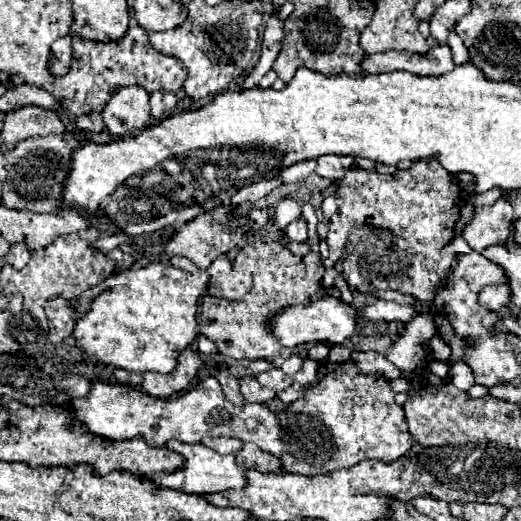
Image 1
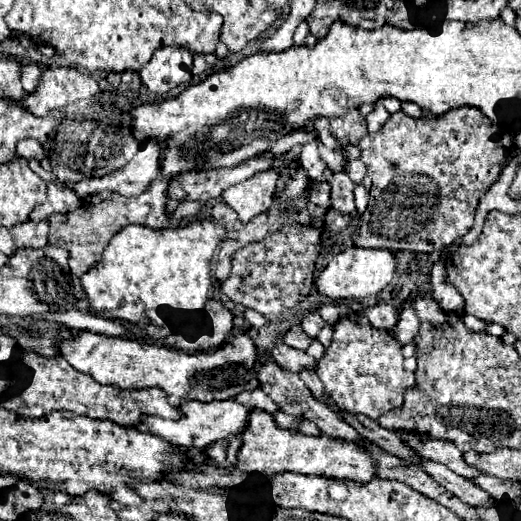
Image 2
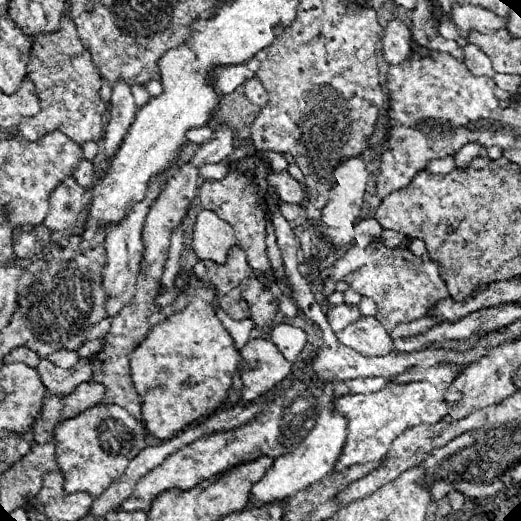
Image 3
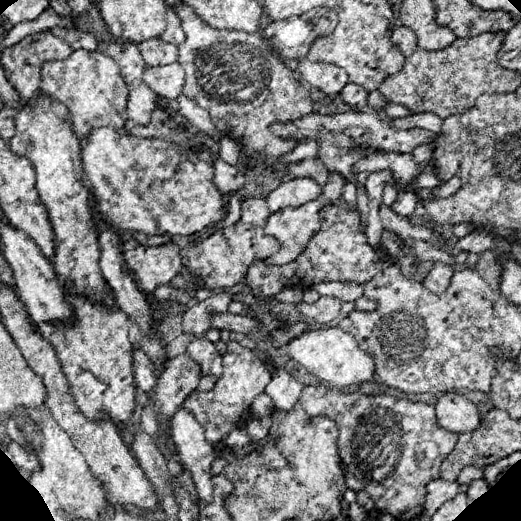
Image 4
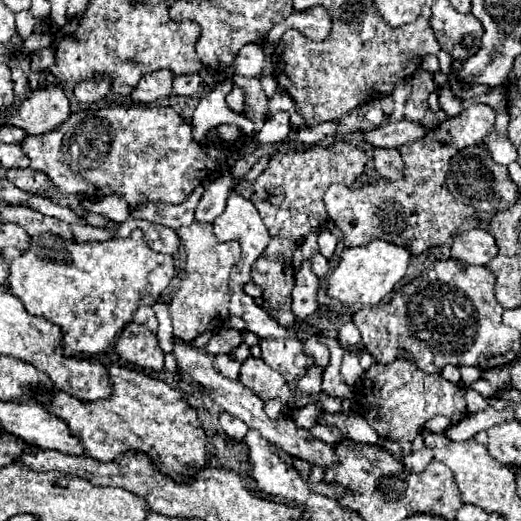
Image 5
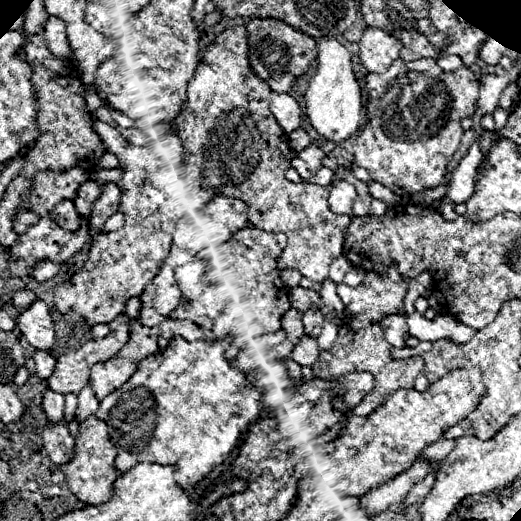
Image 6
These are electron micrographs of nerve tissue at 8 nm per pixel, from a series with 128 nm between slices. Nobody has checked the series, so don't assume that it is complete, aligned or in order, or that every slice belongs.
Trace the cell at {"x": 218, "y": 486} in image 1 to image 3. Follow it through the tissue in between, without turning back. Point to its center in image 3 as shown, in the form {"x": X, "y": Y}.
{"x": 309, "y": 463}

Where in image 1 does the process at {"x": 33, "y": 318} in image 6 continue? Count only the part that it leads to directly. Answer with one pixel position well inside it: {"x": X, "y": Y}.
{"x": 31, "y": 121}

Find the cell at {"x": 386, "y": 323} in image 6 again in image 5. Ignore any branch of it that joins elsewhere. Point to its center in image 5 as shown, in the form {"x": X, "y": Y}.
{"x": 234, "y": 428}

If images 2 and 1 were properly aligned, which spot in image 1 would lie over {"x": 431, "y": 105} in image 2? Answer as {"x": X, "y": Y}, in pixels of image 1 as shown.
{"x": 393, "y": 150}

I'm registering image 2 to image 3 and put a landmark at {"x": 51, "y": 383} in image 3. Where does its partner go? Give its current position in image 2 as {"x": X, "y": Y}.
{"x": 40, "y": 194}

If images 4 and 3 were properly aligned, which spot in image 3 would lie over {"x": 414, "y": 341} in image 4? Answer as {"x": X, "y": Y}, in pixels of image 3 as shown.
{"x": 322, "y": 91}

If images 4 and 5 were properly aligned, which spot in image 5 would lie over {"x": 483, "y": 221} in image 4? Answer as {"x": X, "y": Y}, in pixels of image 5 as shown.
{"x": 367, "y": 88}

